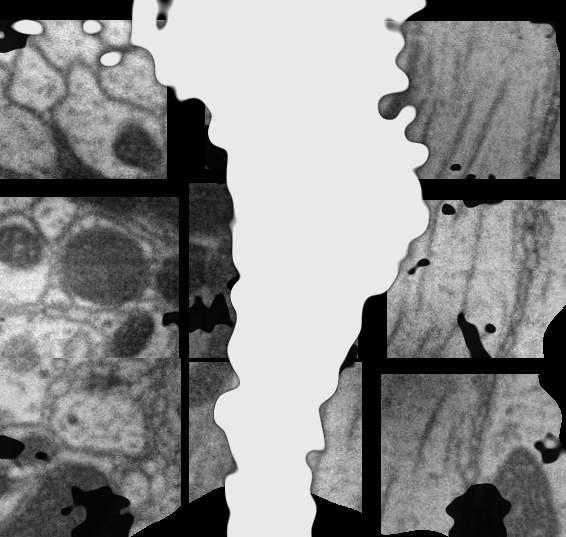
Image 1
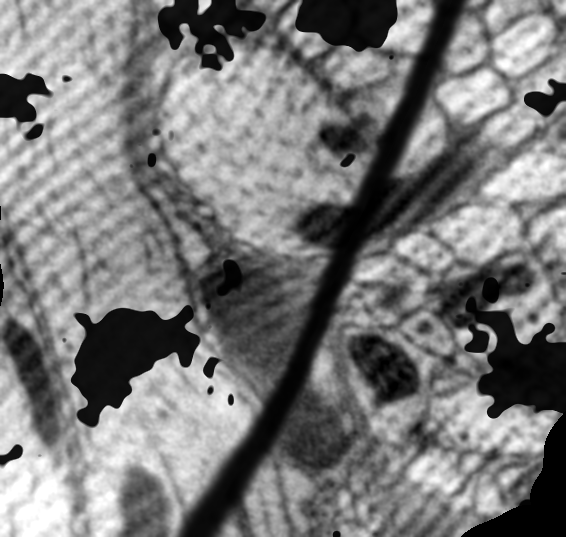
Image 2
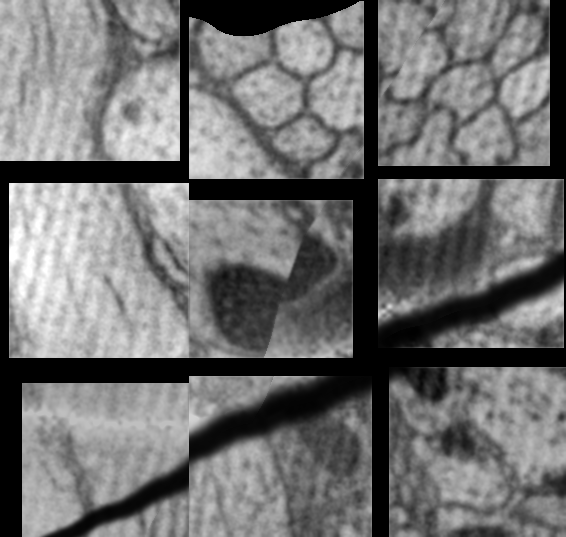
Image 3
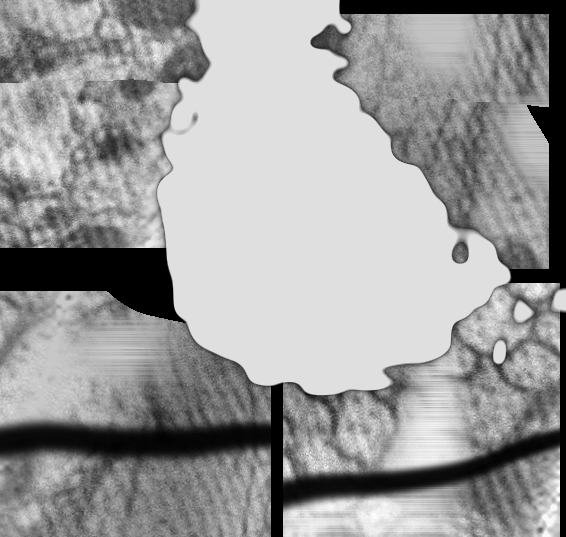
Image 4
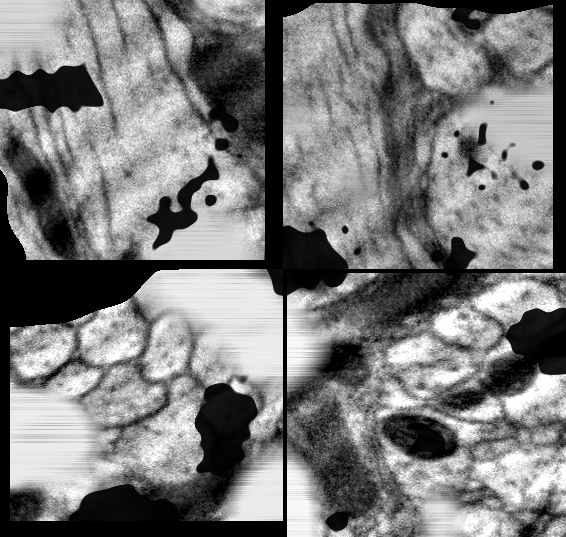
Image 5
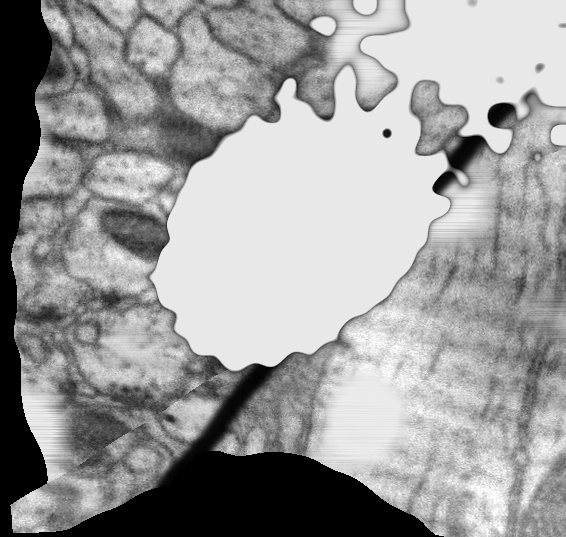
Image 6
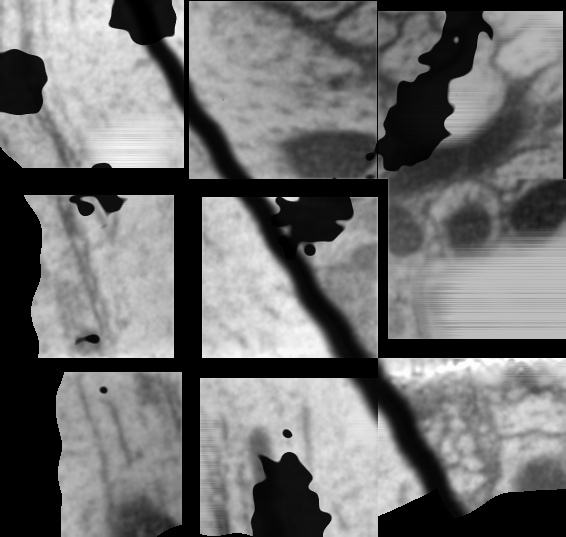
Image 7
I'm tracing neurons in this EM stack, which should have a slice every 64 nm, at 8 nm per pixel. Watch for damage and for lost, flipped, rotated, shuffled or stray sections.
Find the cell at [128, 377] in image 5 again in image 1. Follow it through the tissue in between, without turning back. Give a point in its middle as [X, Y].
[148, 76]

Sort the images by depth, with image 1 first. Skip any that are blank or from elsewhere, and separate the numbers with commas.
1, 4, 3, 6, 7, 2, 5

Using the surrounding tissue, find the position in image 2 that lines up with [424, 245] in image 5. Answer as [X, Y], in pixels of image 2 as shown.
[157, 177]

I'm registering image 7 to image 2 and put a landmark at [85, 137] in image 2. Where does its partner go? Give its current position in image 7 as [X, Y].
[135, 66]

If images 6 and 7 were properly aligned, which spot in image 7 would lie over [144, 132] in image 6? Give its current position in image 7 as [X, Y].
[529, 132]

